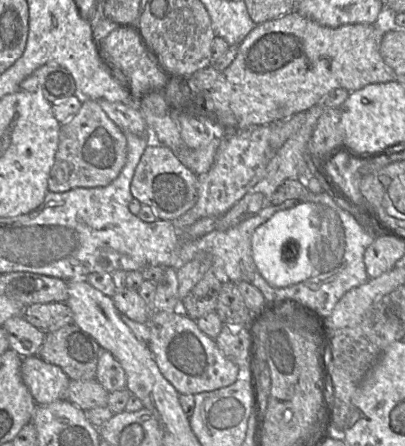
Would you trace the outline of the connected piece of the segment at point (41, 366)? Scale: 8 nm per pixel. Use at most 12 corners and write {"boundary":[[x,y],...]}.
{"boundary":[[39,355],[21,376],[37,405],[66,399],[70,378]]}

